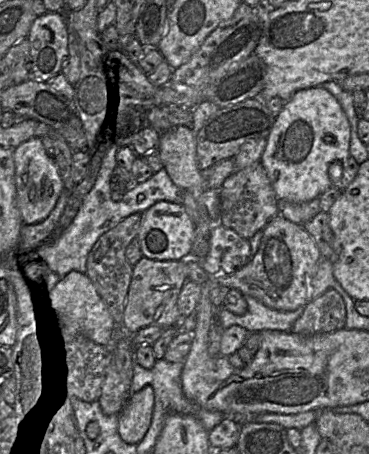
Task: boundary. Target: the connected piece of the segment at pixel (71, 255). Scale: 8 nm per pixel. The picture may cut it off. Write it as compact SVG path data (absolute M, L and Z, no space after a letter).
M111 142L102 160L96 182L91 191L85 196L72 223L62 232L56 241L45 246L29 258L27 264L46 264L52 269L54 274L60 275L63 281L65 277L74 272L87 275L89 254L103 234L116 227L128 216L143 213L157 202L167 201L183 205L183 192L172 181L164 168L155 173L146 182L138 184L124 196L118 191L112 192L111 178L113 170L118 166L118 152L124 147L128 146Z

